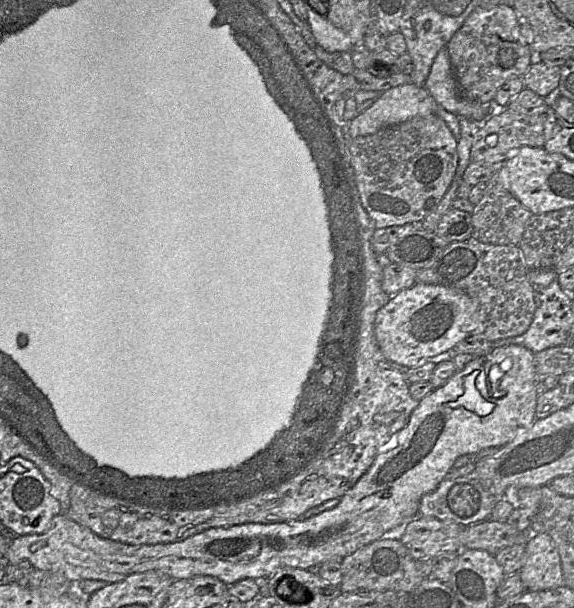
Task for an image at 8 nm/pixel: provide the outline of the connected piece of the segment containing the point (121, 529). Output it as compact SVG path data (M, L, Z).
M354 190L353 194L363 239L366 278L357 367L340 419L317 457L301 473L270 490L240 502L199 510L173 511L141 507L73 484L70 489L70 507L65 514L67 518L102 538L128 545L176 543L211 528L295 520L315 506L343 497L356 484L375 457L406 426L419 401L410 395L410 384L404 376L405 369L410 368L403 368L387 359L375 336L376 314L390 301L391 296L382 289L384 267L379 264L371 243L375 224L363 207L358 190Z

